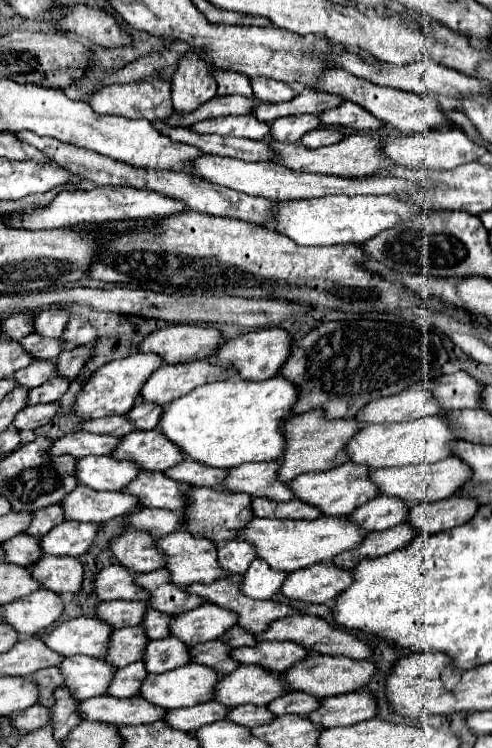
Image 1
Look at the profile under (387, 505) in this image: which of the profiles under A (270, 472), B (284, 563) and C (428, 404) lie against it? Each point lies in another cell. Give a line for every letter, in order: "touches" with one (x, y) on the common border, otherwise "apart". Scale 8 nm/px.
A: apart
B: touches (355, 524)
C: apart

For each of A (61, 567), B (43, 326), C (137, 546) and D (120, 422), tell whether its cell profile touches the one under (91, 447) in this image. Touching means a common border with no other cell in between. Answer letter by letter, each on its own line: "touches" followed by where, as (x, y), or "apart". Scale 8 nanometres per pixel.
A: apart
B: apart
C: apart
D: touches (98, 433)

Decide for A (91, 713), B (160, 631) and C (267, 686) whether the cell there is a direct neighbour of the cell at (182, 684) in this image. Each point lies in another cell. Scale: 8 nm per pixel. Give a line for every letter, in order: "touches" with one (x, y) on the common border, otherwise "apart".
A: touches (151, 702)
B: apart
C: touches (214, 687)

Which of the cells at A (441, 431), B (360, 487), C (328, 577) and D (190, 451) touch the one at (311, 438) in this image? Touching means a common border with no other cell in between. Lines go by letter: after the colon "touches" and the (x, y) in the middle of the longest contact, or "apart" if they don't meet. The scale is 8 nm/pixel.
A: touches (348, 441)
B: touches (316, 471)
C: apart
D: touches (284, 435)

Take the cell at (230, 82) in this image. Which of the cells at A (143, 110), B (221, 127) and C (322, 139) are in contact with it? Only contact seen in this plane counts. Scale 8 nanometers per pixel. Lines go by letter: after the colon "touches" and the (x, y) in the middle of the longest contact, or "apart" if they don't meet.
A: apart
B: apart
C: apart

